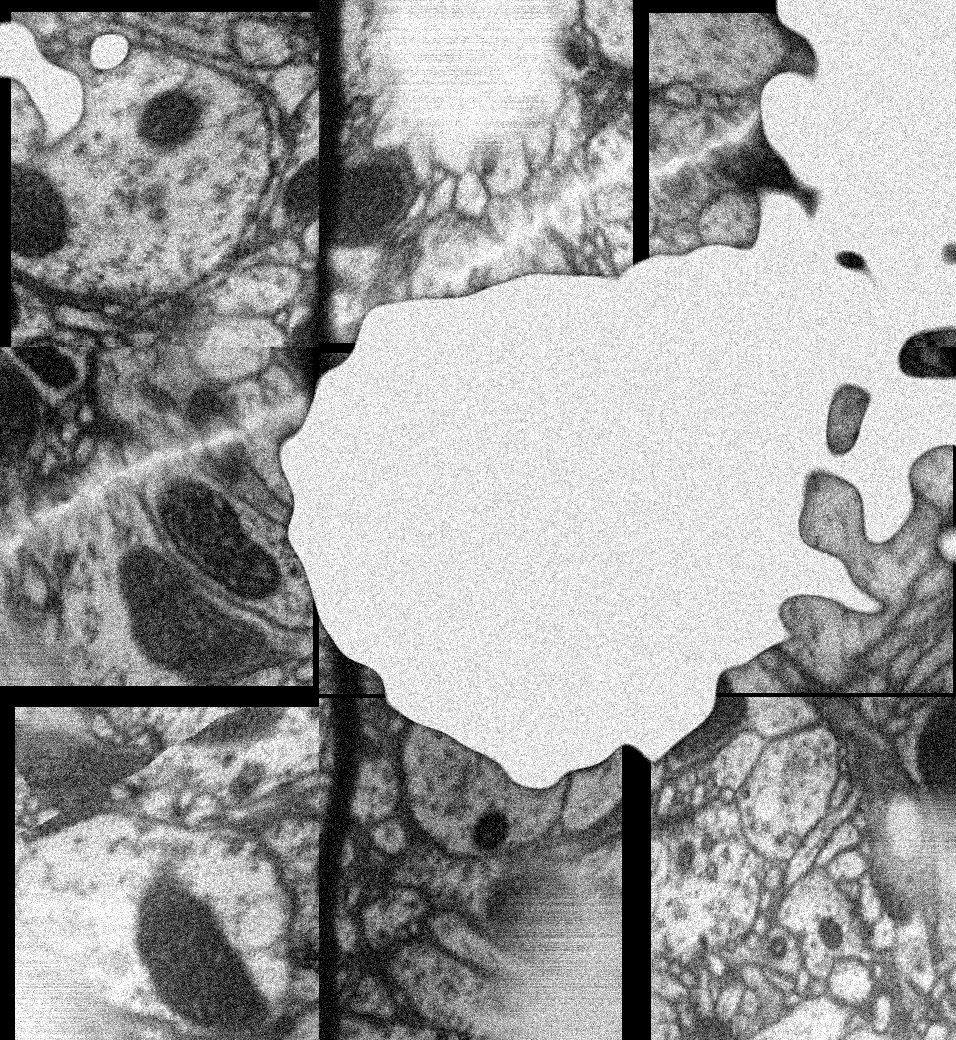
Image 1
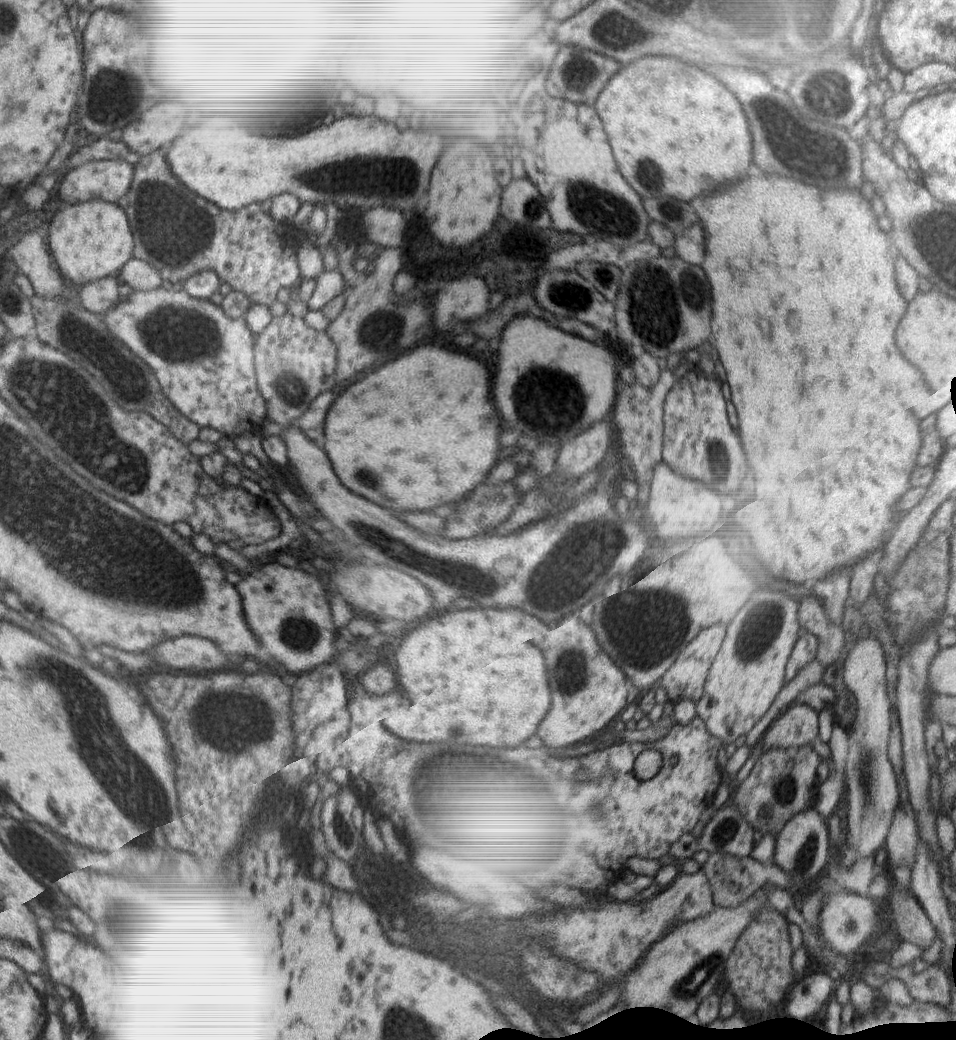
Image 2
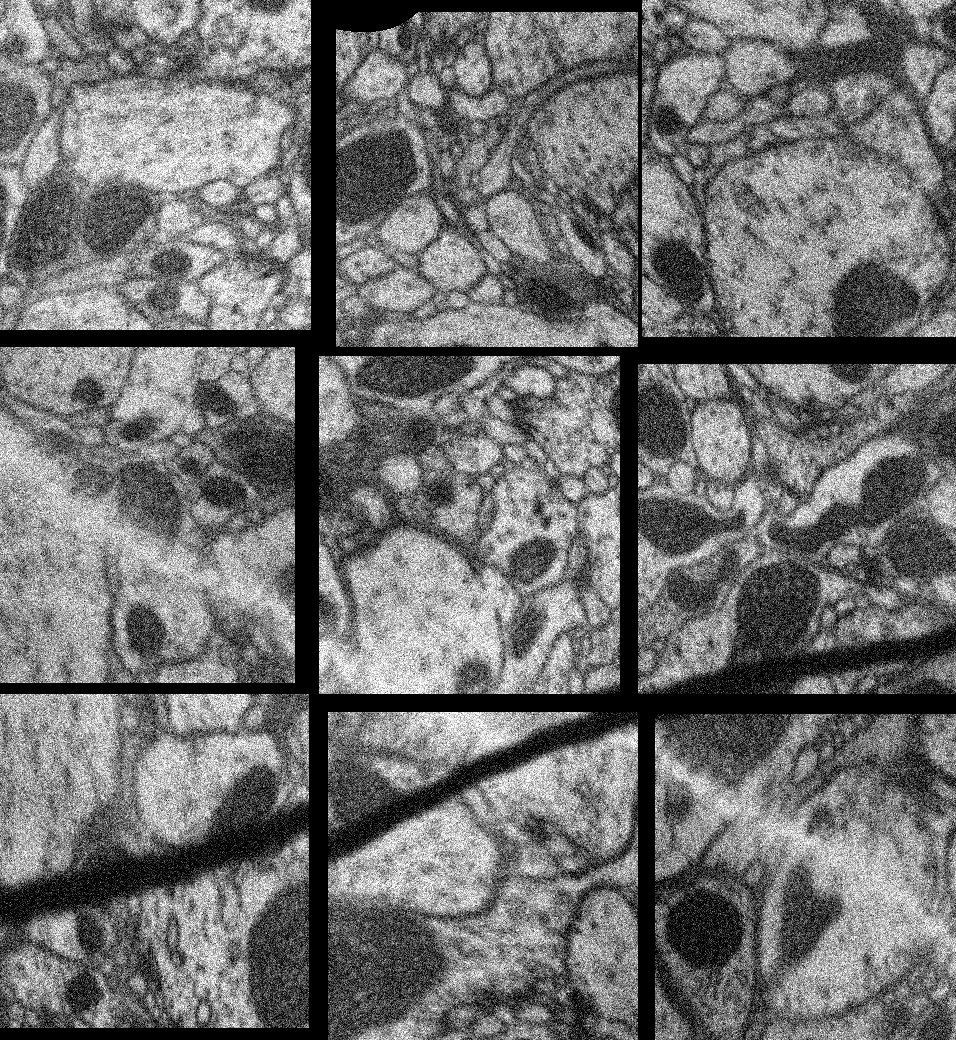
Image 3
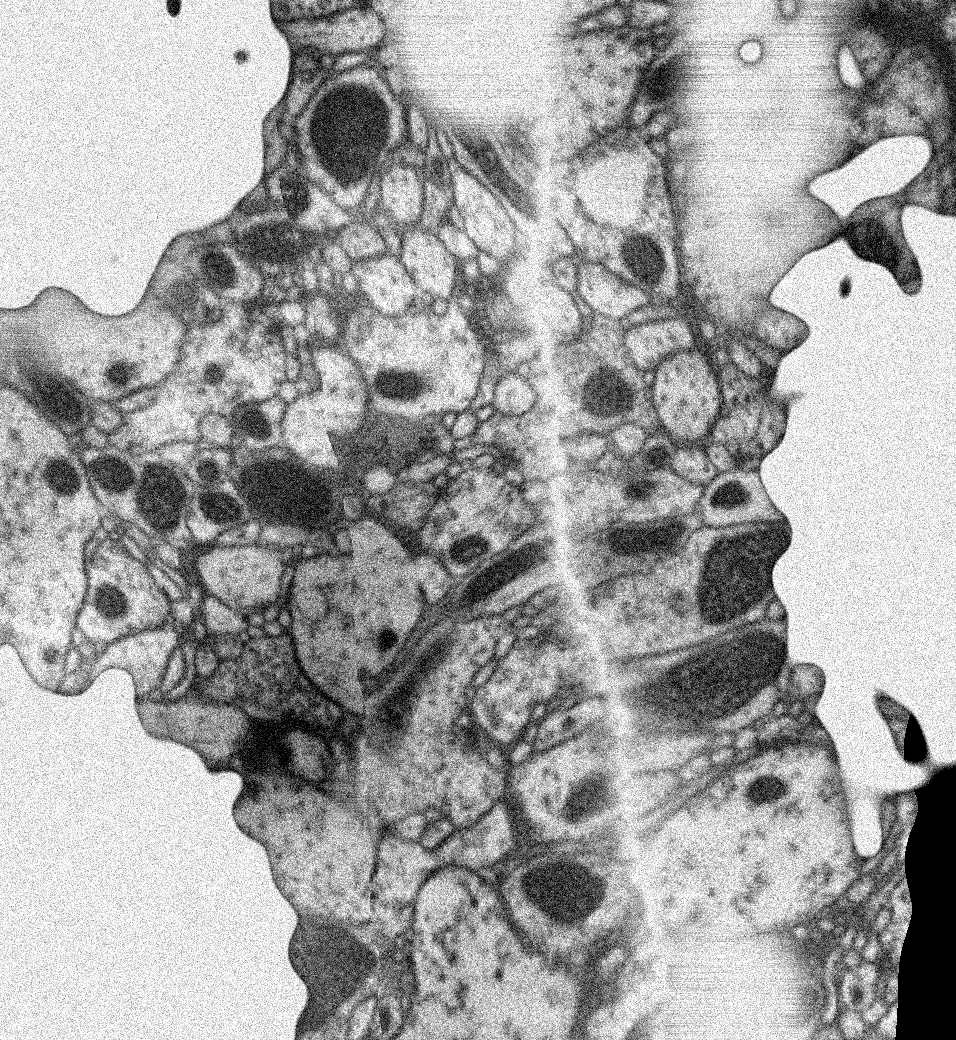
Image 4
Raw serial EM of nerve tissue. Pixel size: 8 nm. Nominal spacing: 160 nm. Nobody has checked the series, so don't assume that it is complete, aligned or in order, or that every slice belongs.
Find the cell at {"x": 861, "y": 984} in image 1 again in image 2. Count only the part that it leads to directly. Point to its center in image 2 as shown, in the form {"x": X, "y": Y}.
{"x": 802, "y": 846}

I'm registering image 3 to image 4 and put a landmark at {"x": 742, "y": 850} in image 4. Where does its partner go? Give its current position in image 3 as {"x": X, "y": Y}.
{"x": 846, "y": 894}

